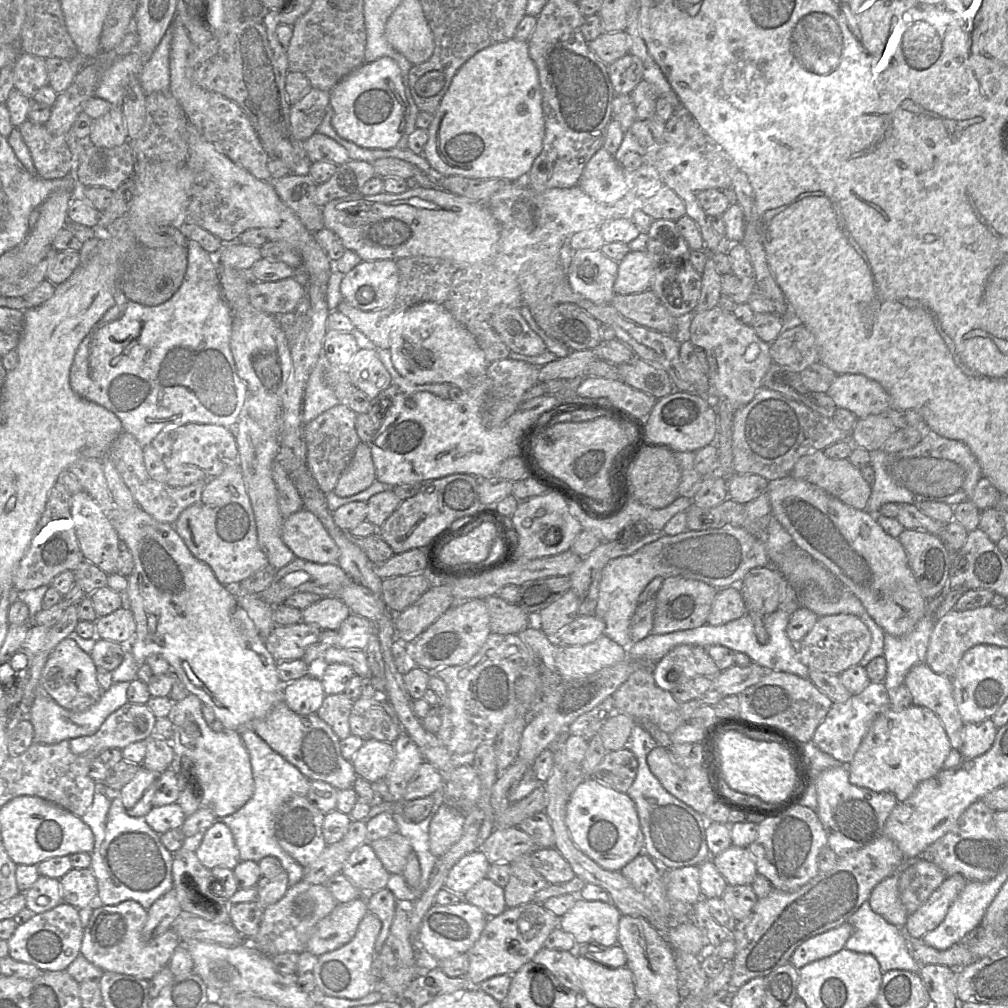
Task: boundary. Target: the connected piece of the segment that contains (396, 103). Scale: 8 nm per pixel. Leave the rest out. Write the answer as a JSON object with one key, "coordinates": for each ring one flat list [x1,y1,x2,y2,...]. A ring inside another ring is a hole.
{"coordinates":[[389,57,364,63,330,92,330,107,334,111,331,123,337,134,366,149,397,148,405,133,408,103,401,70]]}

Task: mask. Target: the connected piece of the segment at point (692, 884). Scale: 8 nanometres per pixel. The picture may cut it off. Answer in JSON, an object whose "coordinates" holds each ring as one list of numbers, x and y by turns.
{"coordinates":[[698,866,668,869,663,872,668,896,693,906,700,898,700,873]]}

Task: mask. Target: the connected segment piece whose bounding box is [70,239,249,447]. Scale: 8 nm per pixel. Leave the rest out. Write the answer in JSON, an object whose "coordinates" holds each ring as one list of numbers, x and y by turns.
{"coordinates":[[188,239,188,265,181,287,168,301,156,305,146,306,128,299,123,291,118,288,116,302,105,315,91,329,80,343,70,370,70,385,73,391,82,398,99,404,114,413,121,421,123,430,132,434,142,446,152,444,152,440,162,431,179,427,188,423,214,424,227,428,234,428,249,396,247,385,237,373,236,364,232,355,230,340,232,334,231,310,223,298,222,288,218,276,217,255,212,255,202,246]]}

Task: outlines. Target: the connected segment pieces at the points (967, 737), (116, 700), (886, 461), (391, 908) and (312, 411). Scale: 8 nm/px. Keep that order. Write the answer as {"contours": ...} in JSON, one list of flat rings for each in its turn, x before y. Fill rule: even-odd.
{"contours":[[[991,719,965,724,959,751,963,759,971,760,985,754,991,748,998,729]],[[129,682,113,683,94,705,80,712,67,710,55,701,44,703,45,732,37,734,37,741,39,744,56,744,93,735,111,713,128,702,128,686]],[[926,430,915,446,898,452,886,452,882,448,870,451,870,466,875,480,866,511,877,515,885,503,910,504,940,502,952,507,970,501,974,488,983,476,981,467,970,448,959,440,945,438]],[[386,887,362,896,366,899,368,911,377,916,382,923,374,946,375,954,378,954,389,935,398,901,394,894]],[[322,353,309,376,302,407,304,424,340,403,332,388,327,386,323,380,328,364,330,363]]]}

